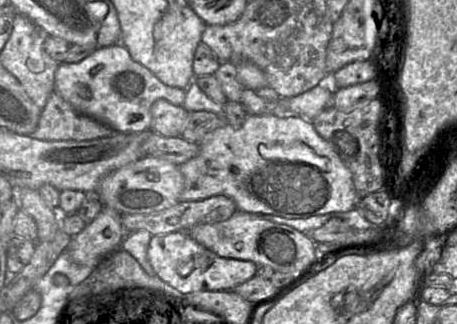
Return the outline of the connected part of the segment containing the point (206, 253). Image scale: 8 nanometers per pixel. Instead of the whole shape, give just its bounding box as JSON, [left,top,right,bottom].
[147,231,257,295]

